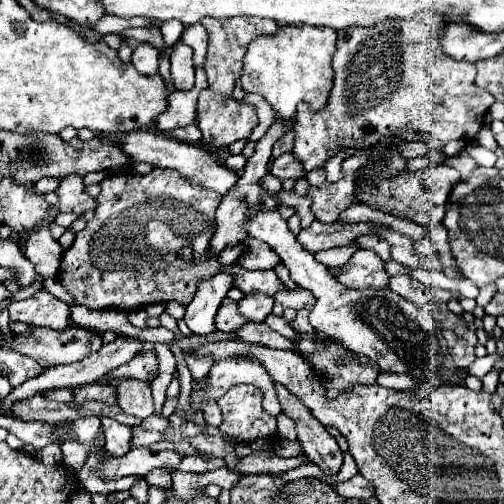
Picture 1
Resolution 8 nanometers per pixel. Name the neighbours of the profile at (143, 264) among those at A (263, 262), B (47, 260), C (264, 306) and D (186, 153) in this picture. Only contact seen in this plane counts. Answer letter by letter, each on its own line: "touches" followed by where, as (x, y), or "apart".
A: touches (253, 269)
B: touches (59, 263)
C: touches (259, 292)
D: touches (188, 179)

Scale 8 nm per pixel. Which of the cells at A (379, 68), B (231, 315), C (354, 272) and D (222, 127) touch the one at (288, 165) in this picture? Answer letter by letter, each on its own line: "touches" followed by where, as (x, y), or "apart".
A: touches (299, 162)
B: apart
C: apart
D: apart

